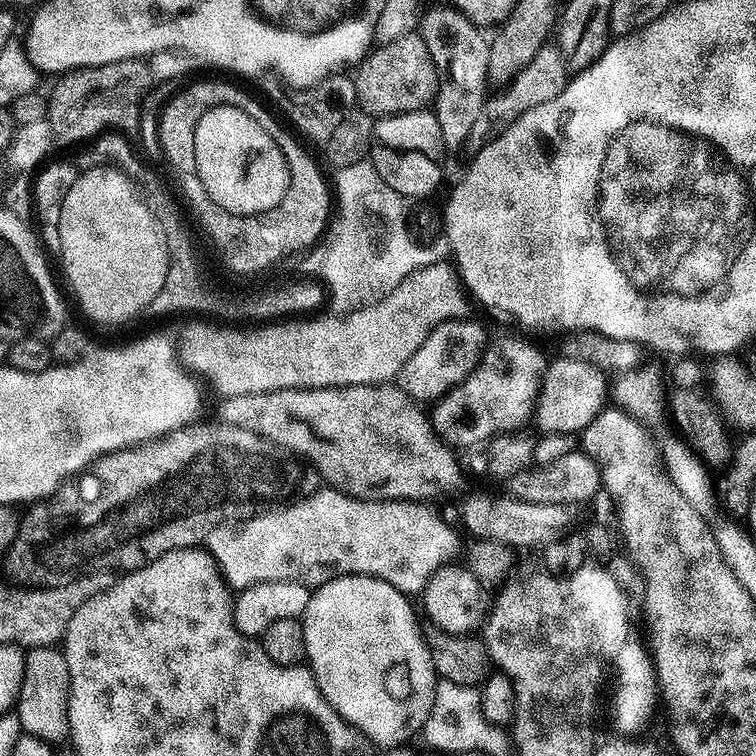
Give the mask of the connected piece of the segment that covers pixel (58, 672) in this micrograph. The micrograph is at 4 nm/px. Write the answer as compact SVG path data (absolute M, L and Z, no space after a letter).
M59 647L29 648L25 654L25 677L14 711L20 719L21 729L34 738L42 738L50 745L59 746L69 739L68 691L70 670Z

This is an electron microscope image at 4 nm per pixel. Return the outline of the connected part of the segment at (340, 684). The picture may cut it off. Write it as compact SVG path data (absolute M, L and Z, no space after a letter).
M336 576L309 595L302 617L306 667L312 671L322 698L326 698L351 728L357 728L381 750L407 745L408 739L423 729L430 706L434 706L438 677L425 633L420 633L416 612L408 600L411 599L390 586L390 582L382 582L373 576Z

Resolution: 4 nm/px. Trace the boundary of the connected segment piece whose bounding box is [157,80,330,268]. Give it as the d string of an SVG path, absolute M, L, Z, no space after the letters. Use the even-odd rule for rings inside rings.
M196 80L193 84L185 83L165 102L157 122L160 155L166 155L168 161L177 165L178 170L196 171L194 130L198 118L202 118L206 110L223 104L250 114L250 118L254 118L254 122L258 122L258 126L262 126L262 130L266 130L270 138L274 138L274 142L280 147L280 153L288 163L286 194L282 194L282 202L278 202L278 206L261 212L259 216L252 216L252 224L248 224L248 216L244 216L240 232L216 232L216 237L231 252L232 264L239 268L252 268L267 264L269 260L280 256L281 252L298 248L312 240L313 236L325 232L330 223L330 184L329 181L328 184L324 181L315 158L250 93L243 92L238 85L231 84L228 80ZM244 228L252 228L252 232L244 232Z

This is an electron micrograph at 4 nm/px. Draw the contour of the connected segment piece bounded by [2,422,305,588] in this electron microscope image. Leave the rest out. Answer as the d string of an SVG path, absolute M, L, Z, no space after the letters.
M193 422L176 428L172 432L157 436L155 439L145 440L143 443L109 451L92 460L90 467L83 474L77 475L74 482L65 482L52 493L51 496L35 501L27 509L25 516L19 517L16 525L16 537L9 545L7 552L2 557L4 568L8 571L7 579L20 586L30 588L56 588L59 584L68 584L85 574L99 574L105 570L115 570L117 573L133 572L166 554L175 548L195 548L201 542L207 541L208 536L216 528L227 525L229 522L243 522L259 516L261 512L270 512L292 503L301 495L300 487L304 484L304 468L297 457L290 452L285 452L276 444L271 444L266 438L258 434L250 434L248 430L238 430L229 424L213 422L213 424L199 424Z

